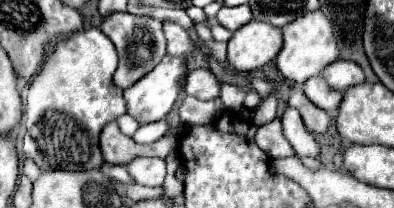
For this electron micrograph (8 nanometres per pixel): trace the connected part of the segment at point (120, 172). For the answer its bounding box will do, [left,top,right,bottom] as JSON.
[102,166,134,184]

